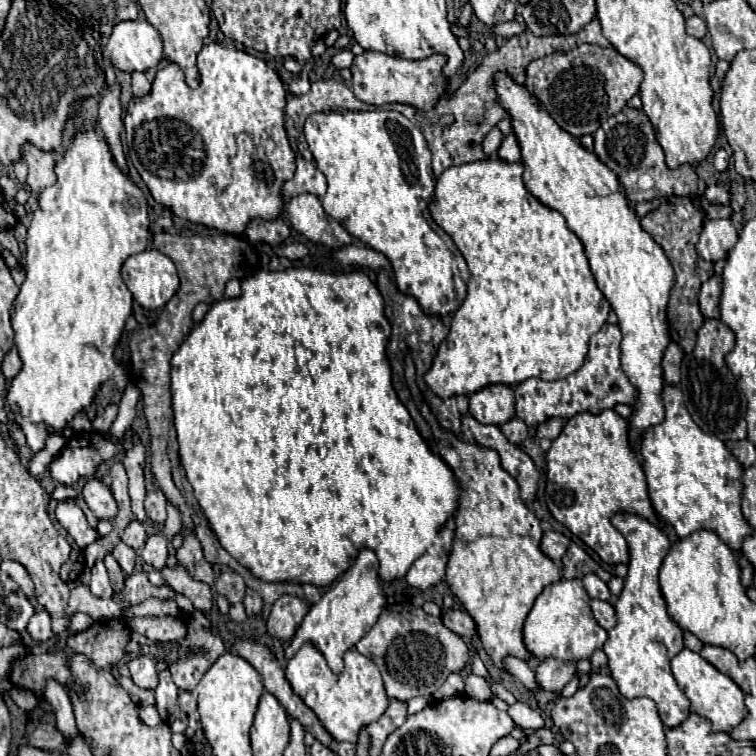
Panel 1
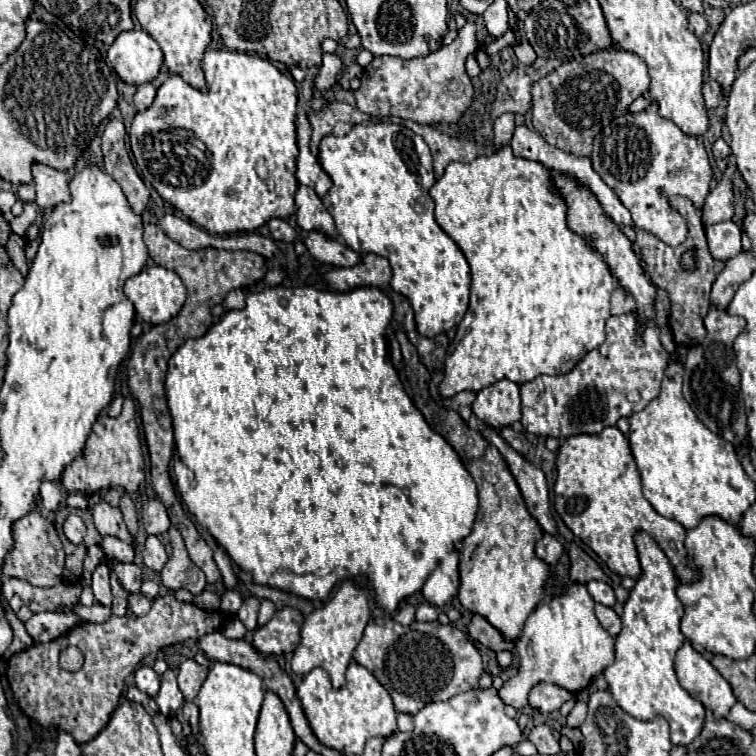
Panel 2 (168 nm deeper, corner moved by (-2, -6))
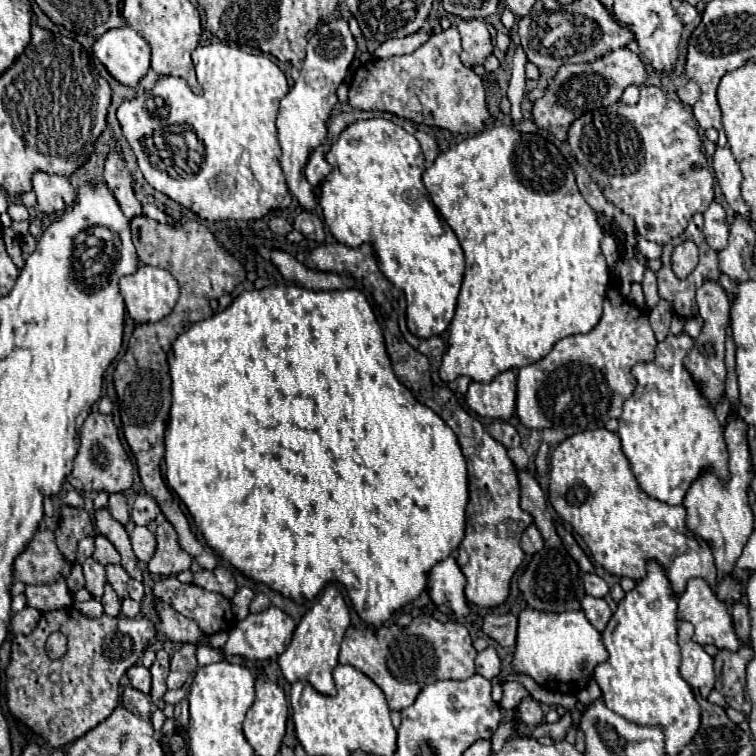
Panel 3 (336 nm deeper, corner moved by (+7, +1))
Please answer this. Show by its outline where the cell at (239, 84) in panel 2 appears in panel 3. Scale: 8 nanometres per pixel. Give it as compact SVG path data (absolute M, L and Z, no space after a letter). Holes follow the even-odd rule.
M206 32L202 33L202 39L200 39L198 47L192 52L191 58L196 75L198 75L198 83L204 87L204 93L202 93L202 95L194 95L194 93L190 91L190 87L186 85L184 79L176 79L176 77L170 77L170 75L168 75L168 77L160 77L152 91L146 91L146 93L138 95L134 101L126 101L126 103L122 103L122 105L118 107L118 121L120 121L120 125L122 125L122 133L124 133L126 141L130 143L130 147L132 147L136 159L138 159L138 165L140 165L140 171L142 171L144 179L146 179L156 191L168 195L168 197L174 199L176 203L184 205L186 209L198 213L202 219L208 219L208 221L218 221L218 219L236 219L236 221L240 221L240 219L244 219L244 221L262 219L262 217L268 215L270 211L286 209L286 207L290 205L290 201L292 201L292 197L290 197L290 193L288 193L288 189L286 189L286 177L284 177L284 173L282 173L282 169L280 169L280 161L278 161L278 159L280 159L280 143L278 143L278 133L276 133L276 125L274 125L274 123L276 123L276 115L278 115L278 103L280 103L280 99L288 93L288 79L286 79L286 75L280 71L280 67L278 67L276 63L272 63L267 56L250 55L250 53L242 48L236 45L230 45L228 41L221 41L215 36L211 36L211 42L201 41L203 40L203 34L208 35L208 37L210 36ZM150 95L164 99L166 111L168 111L166 117L154 117L154 115L150 115L150 113L146 111L146 105L144 105L144 103L146 103L146 99L148 99ZM244 151L248 151L249 153L249 169L246 165L242 165L242 155L244 155Z

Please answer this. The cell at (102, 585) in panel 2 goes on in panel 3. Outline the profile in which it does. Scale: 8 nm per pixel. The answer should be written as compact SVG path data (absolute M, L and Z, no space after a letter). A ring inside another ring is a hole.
M88 557L82 567L84 567L84 577L86 577L86 589L92 593L92 597L96 601L100 601L102 593L104 593L104 585L106 585L104 565L100 565L96 559Z

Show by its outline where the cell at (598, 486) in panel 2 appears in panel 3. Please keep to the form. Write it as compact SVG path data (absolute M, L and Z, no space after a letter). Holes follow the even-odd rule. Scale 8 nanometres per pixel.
M608 429L576 433L554 449L550 465L548 493L552 507L582 535L594 561L608 573L640 581L646 577L646 563L656 559L676 597L684 593L688 579L702 577L720 601L736 603L740 599L742 585L736 577L724 575L724 579L718 581L710 545L688 531L686 507L666 505L640 489L616 433Z

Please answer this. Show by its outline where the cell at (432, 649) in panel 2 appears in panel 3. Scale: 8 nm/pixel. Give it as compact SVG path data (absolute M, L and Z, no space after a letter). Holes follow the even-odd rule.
M428 615L416 617L406 629L396 625L364 629L350 627L340 645L340 663L348 663L370 677L384 691L388 707L394 711L410 707L420 689L428 683L440 679L462 681L472 677L476 673L474 659L476 649L472 647L470 633L462 623L440 623Z

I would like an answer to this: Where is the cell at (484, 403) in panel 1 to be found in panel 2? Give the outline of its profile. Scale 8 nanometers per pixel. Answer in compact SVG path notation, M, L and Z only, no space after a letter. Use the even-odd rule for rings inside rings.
M499 380L477 392L473 414L491 428L511 426L521 418L519 386L509 380Z

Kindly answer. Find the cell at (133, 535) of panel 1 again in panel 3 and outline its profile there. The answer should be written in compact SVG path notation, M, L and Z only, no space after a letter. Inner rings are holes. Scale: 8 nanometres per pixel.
M96 535L96 549L94 549L92 557L96 557L96 561L100 561L102 565L120 563L118 551L114 549L114 545L112 545L104 535Z

